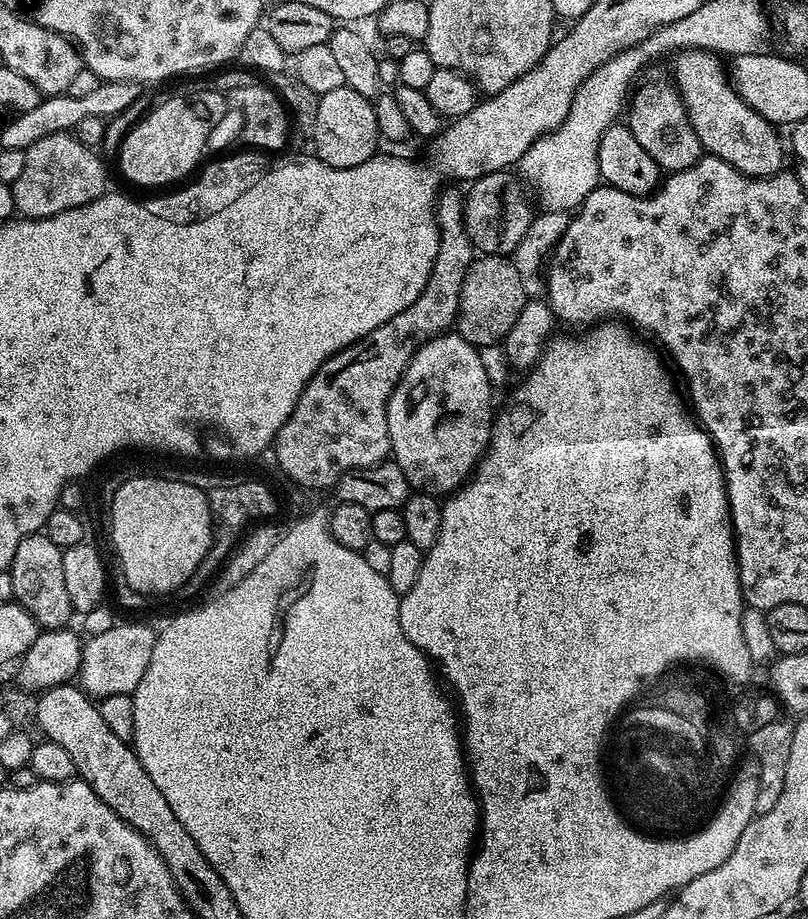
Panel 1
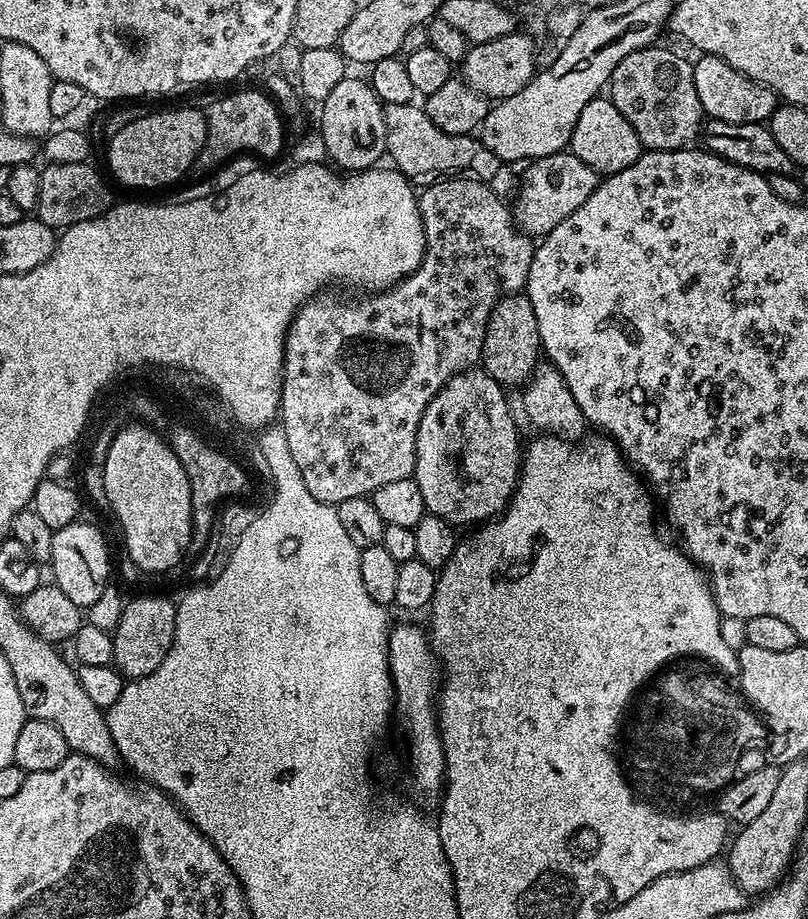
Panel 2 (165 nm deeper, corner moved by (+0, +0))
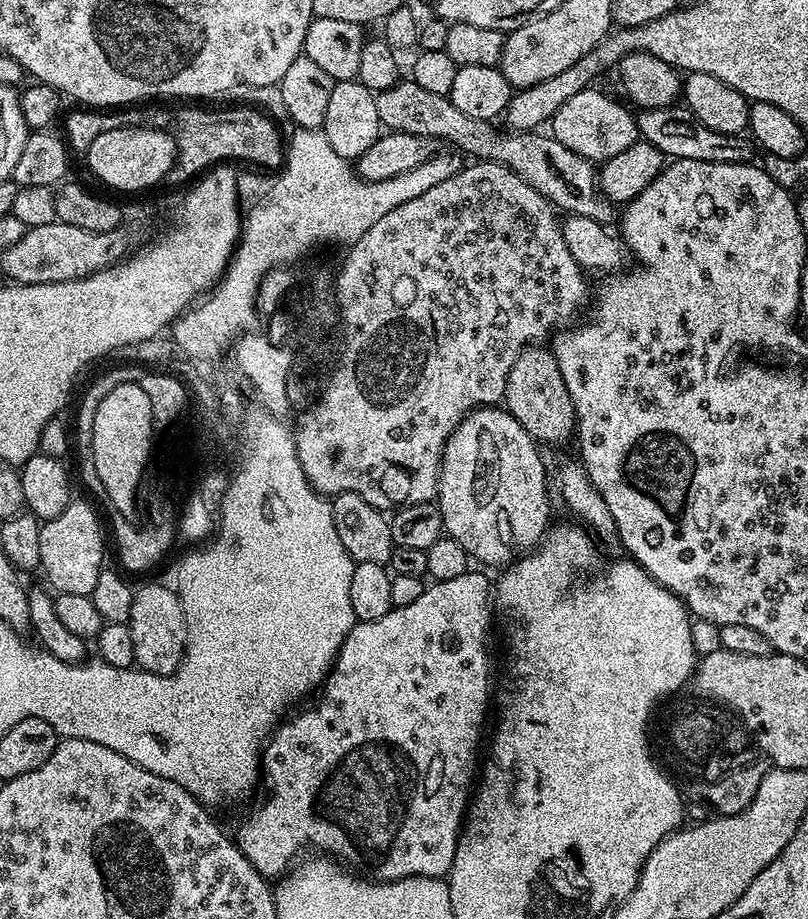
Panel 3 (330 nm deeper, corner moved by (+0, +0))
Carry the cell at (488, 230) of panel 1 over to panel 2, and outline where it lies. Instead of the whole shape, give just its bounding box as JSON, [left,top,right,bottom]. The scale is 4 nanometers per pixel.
[514,150,601,238]

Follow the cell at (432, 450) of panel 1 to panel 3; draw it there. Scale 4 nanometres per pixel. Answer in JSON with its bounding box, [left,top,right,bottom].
[435,406,550,566]

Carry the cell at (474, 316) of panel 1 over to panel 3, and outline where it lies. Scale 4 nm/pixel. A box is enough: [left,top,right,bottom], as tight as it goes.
[502,346,576,445]

